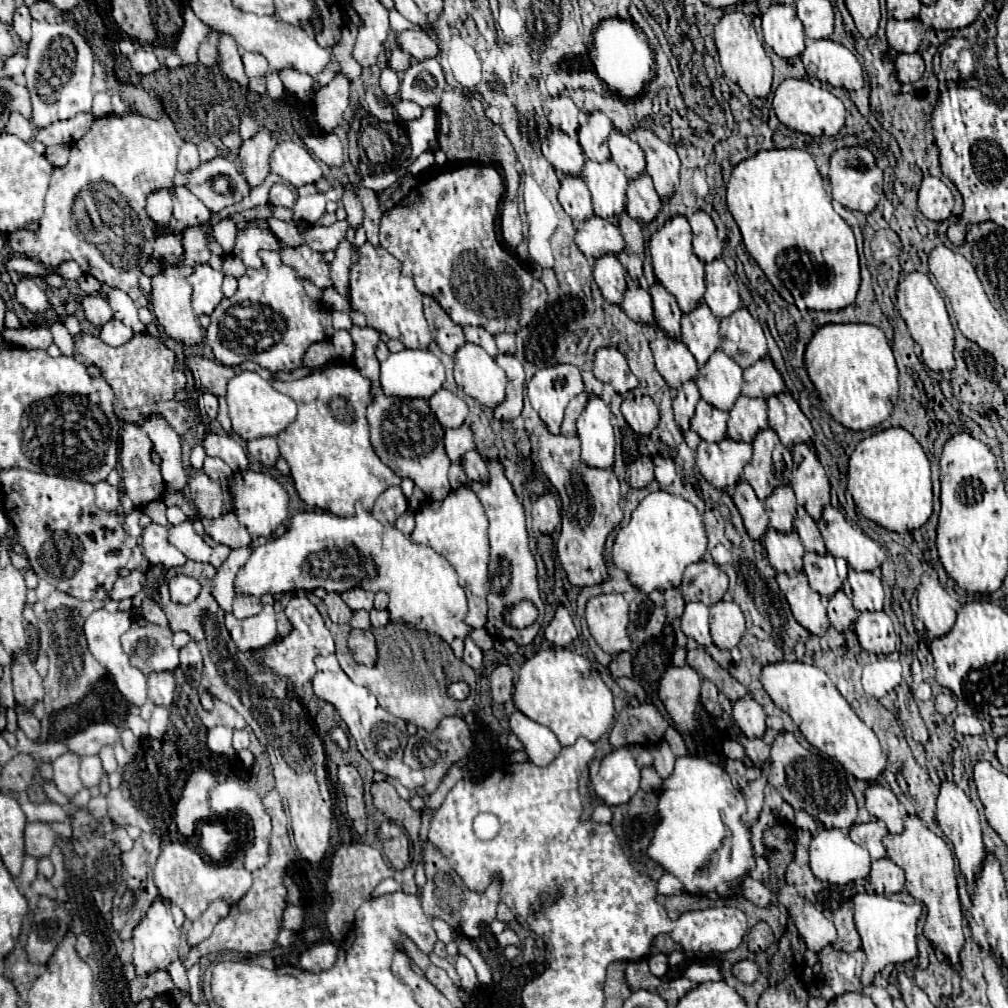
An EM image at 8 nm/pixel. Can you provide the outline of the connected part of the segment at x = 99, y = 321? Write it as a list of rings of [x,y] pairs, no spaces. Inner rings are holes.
[[[87,295],[83,301],[83,311],[85,311],[85,317],[95,325],[95,327],[101,327],[105,325],[111,317],[113,317],[113,311],[109,307],[109,301],[103,297],[103,295]]]

